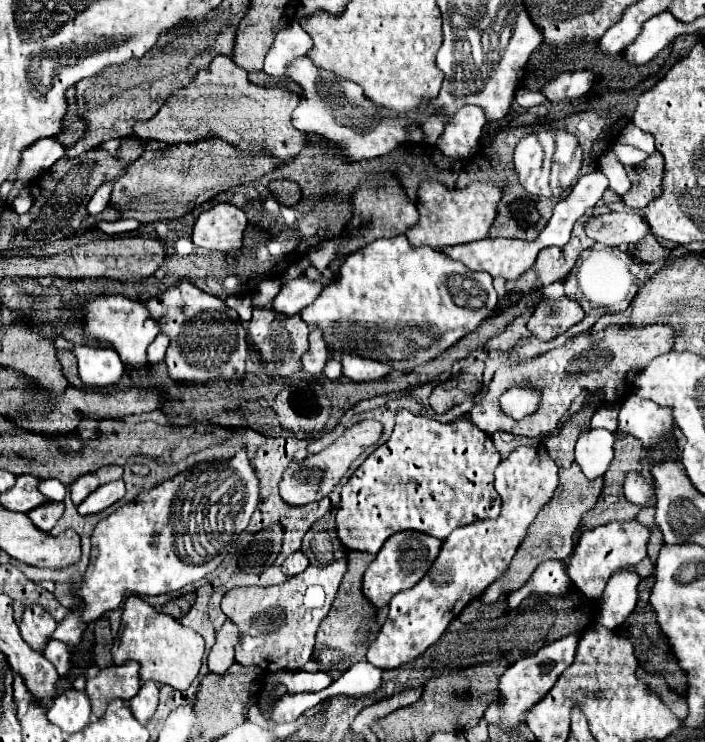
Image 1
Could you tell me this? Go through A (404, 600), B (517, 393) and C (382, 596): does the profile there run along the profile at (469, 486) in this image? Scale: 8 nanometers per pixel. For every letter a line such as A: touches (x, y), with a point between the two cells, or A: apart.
A: touches (485, 519)
B: apart
C: touches (409, 530)

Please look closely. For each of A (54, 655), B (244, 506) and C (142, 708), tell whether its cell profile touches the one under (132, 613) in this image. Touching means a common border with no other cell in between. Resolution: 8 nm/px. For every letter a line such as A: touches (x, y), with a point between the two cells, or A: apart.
A: apart
B: touches (129, 596)
C: touches (151, 680)

